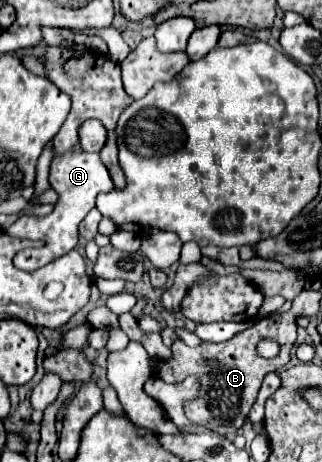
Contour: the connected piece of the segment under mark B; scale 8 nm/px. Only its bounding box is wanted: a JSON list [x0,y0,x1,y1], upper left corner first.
[152,312,296,436]

